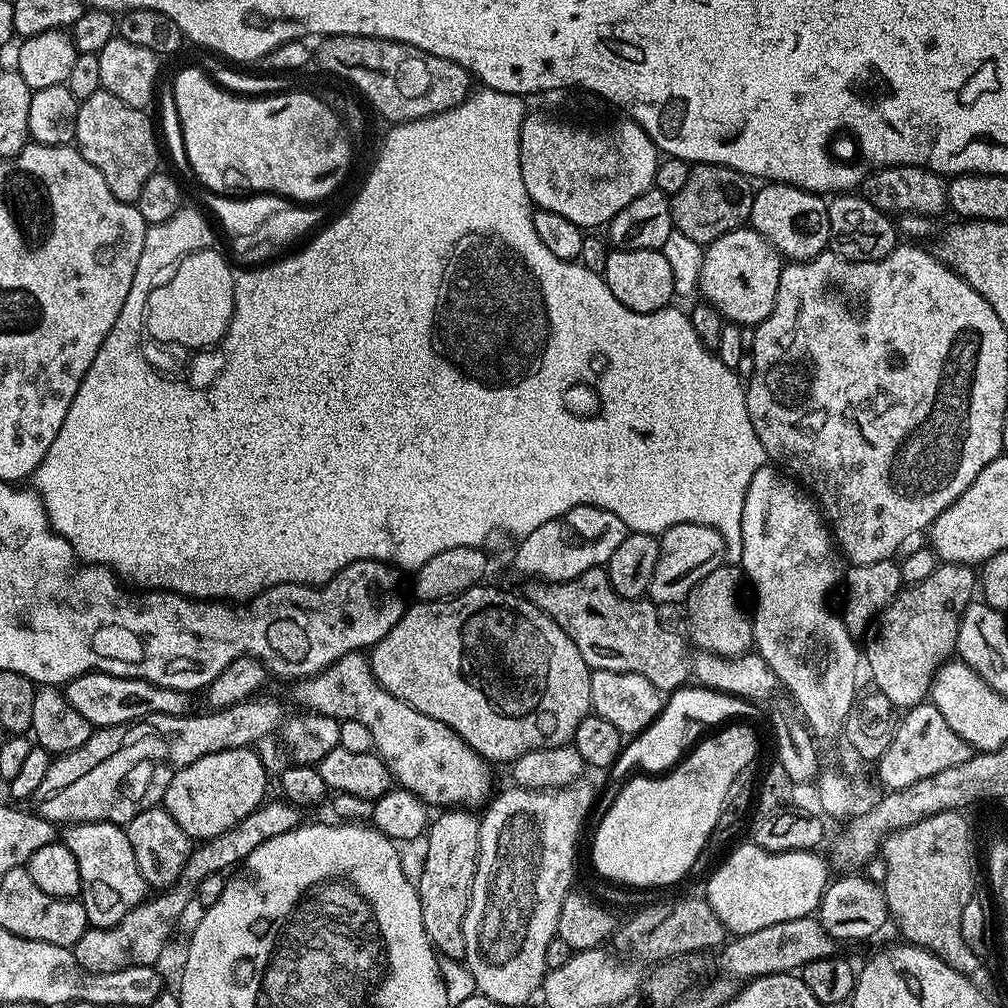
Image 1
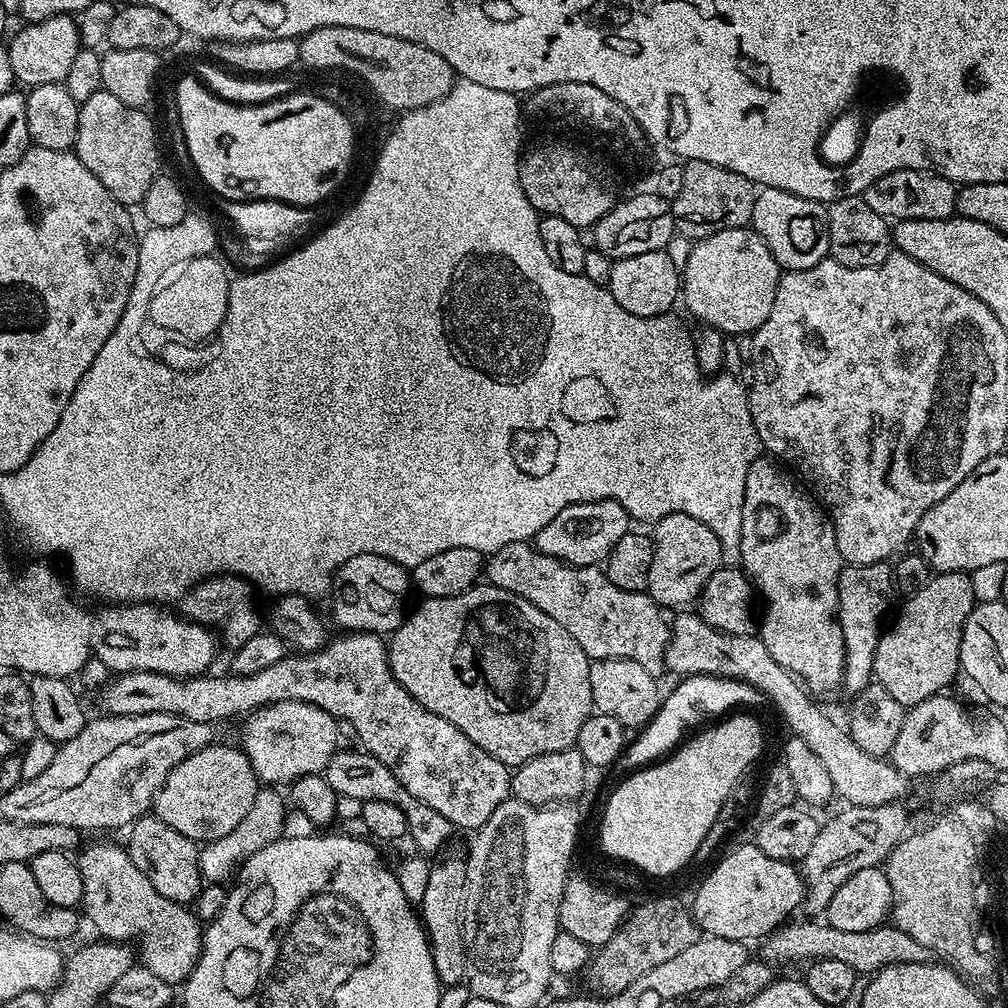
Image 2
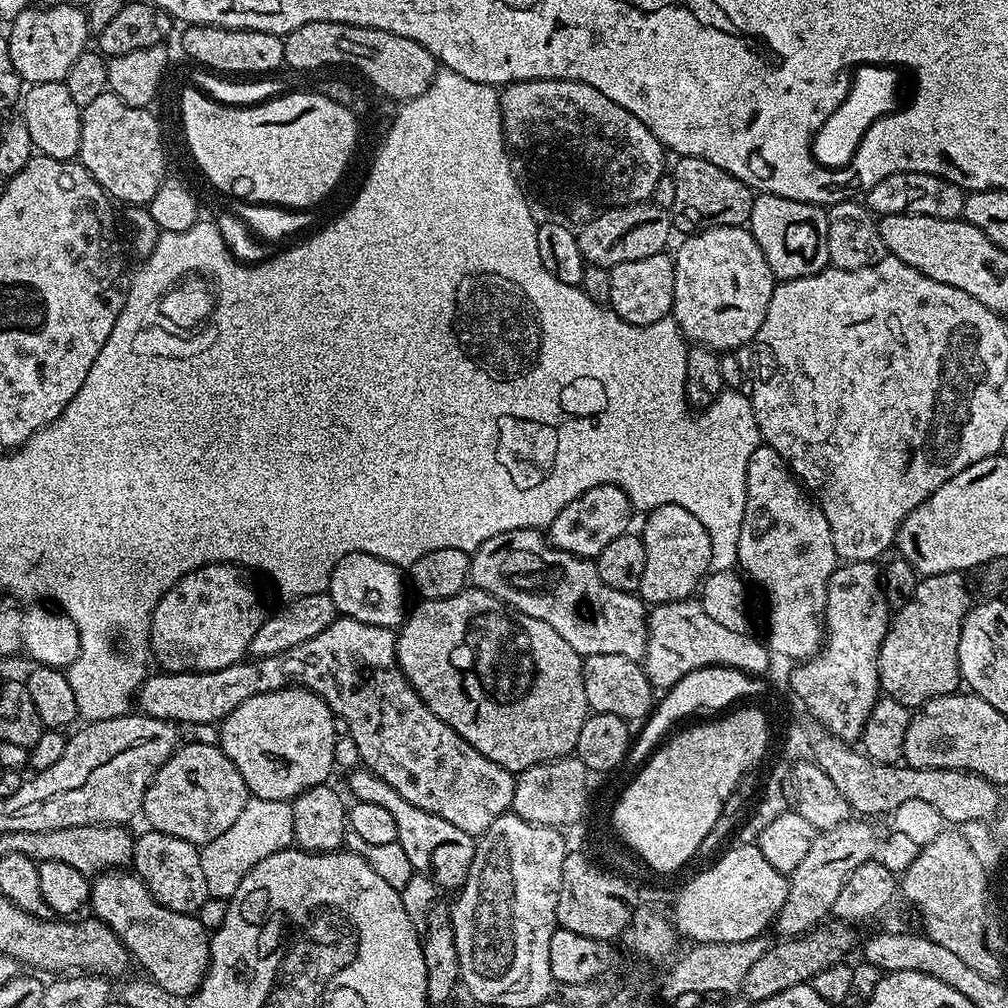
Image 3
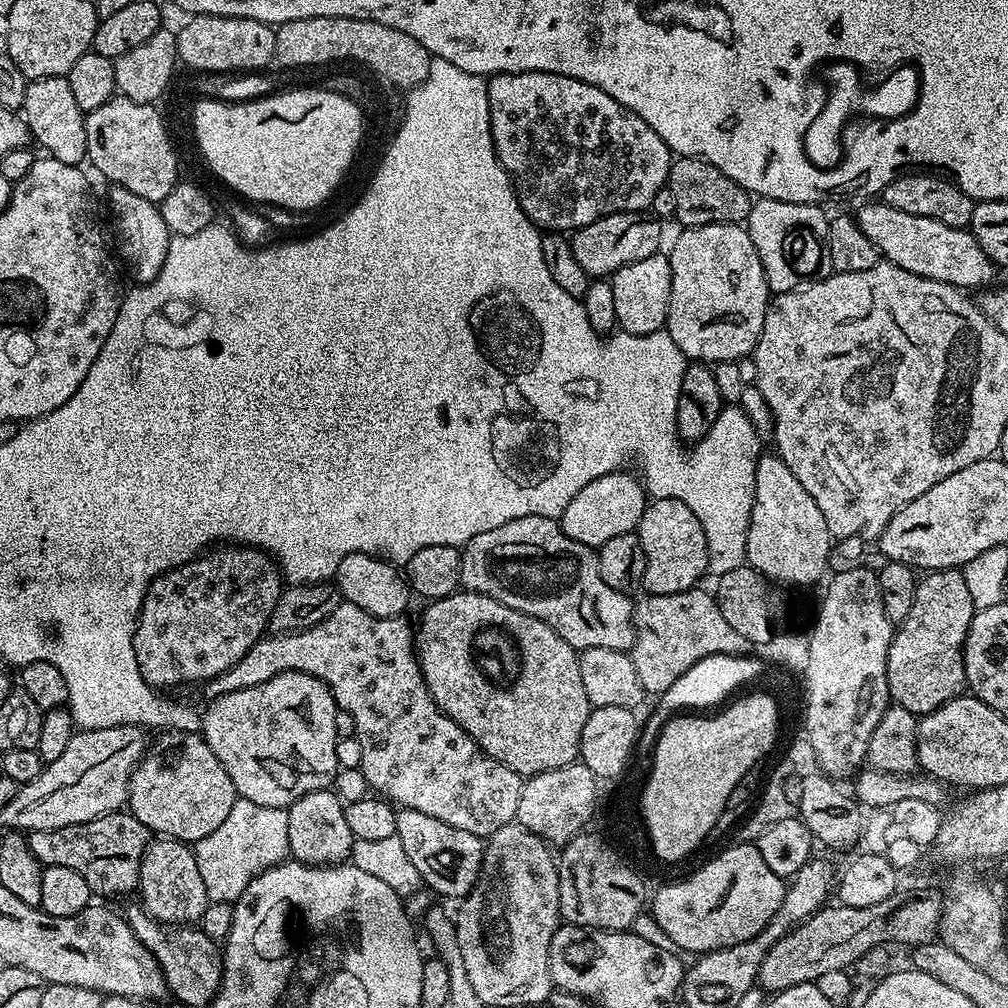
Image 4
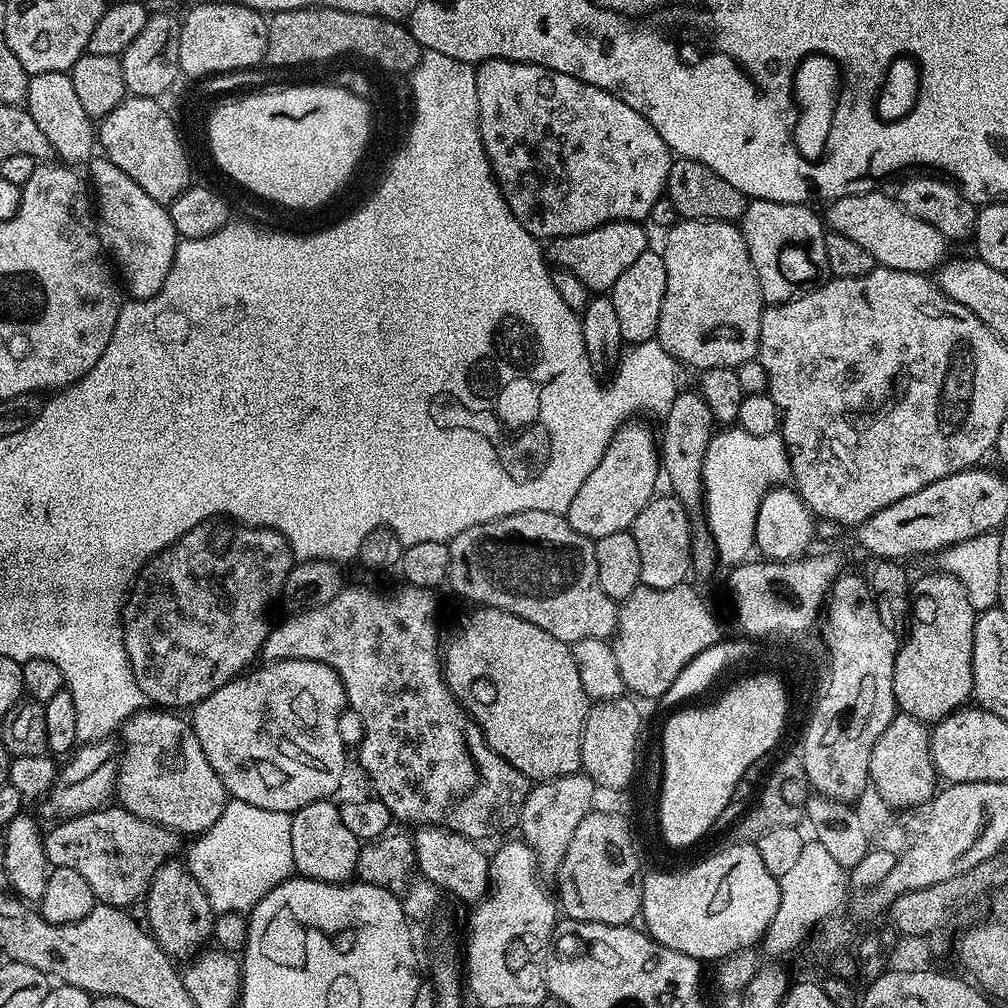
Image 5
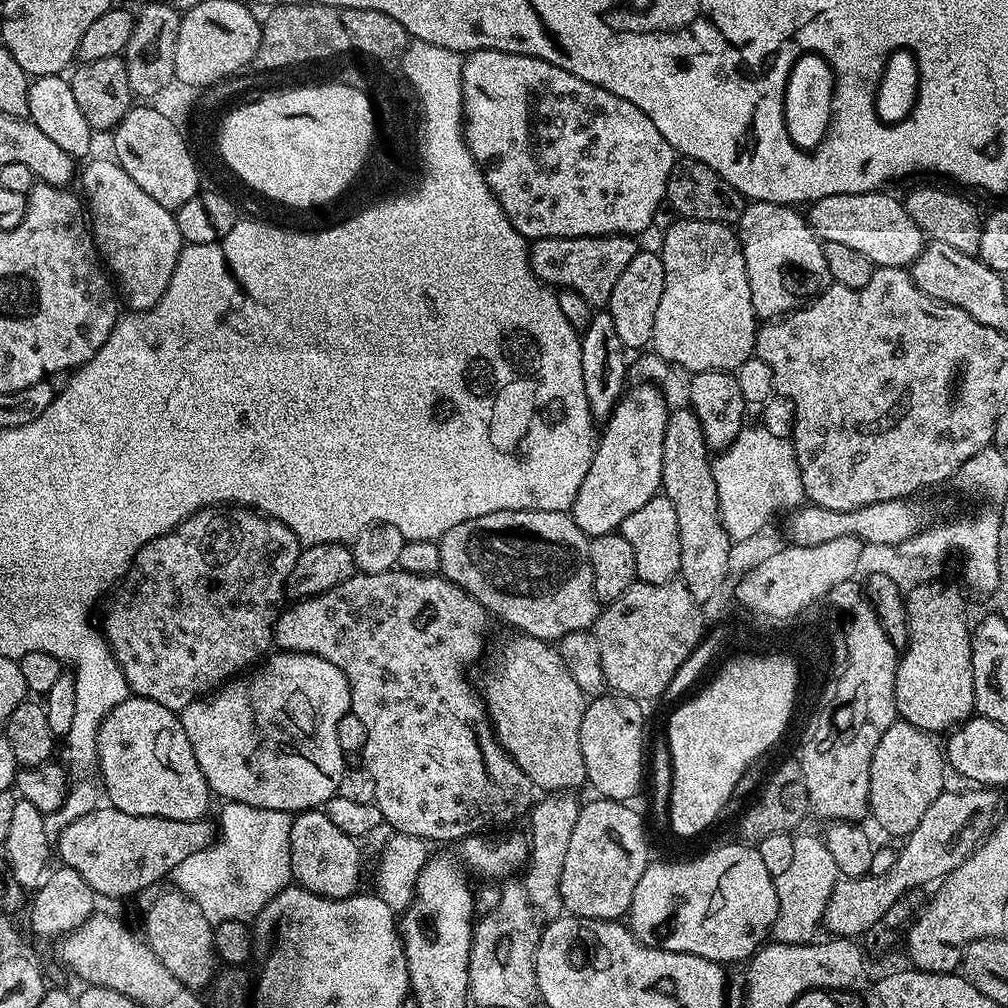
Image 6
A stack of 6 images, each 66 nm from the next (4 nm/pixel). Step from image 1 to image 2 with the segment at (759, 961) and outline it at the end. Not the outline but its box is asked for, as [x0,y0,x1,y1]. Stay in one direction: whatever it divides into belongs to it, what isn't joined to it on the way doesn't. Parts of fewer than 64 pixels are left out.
[759,918,934,974]

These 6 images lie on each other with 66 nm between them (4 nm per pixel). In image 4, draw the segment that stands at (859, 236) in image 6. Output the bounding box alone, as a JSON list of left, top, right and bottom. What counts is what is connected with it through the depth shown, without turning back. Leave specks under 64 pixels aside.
[854,202,998,290]

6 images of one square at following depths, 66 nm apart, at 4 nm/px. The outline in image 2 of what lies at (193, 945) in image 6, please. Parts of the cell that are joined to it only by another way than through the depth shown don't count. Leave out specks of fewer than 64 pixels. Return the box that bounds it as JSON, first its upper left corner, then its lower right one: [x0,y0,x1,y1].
[126,814,202,905]

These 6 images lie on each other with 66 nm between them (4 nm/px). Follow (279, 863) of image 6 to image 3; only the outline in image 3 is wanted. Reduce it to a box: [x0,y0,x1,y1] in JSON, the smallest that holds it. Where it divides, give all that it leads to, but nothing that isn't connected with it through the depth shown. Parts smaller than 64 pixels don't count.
[201,797,294,899]

